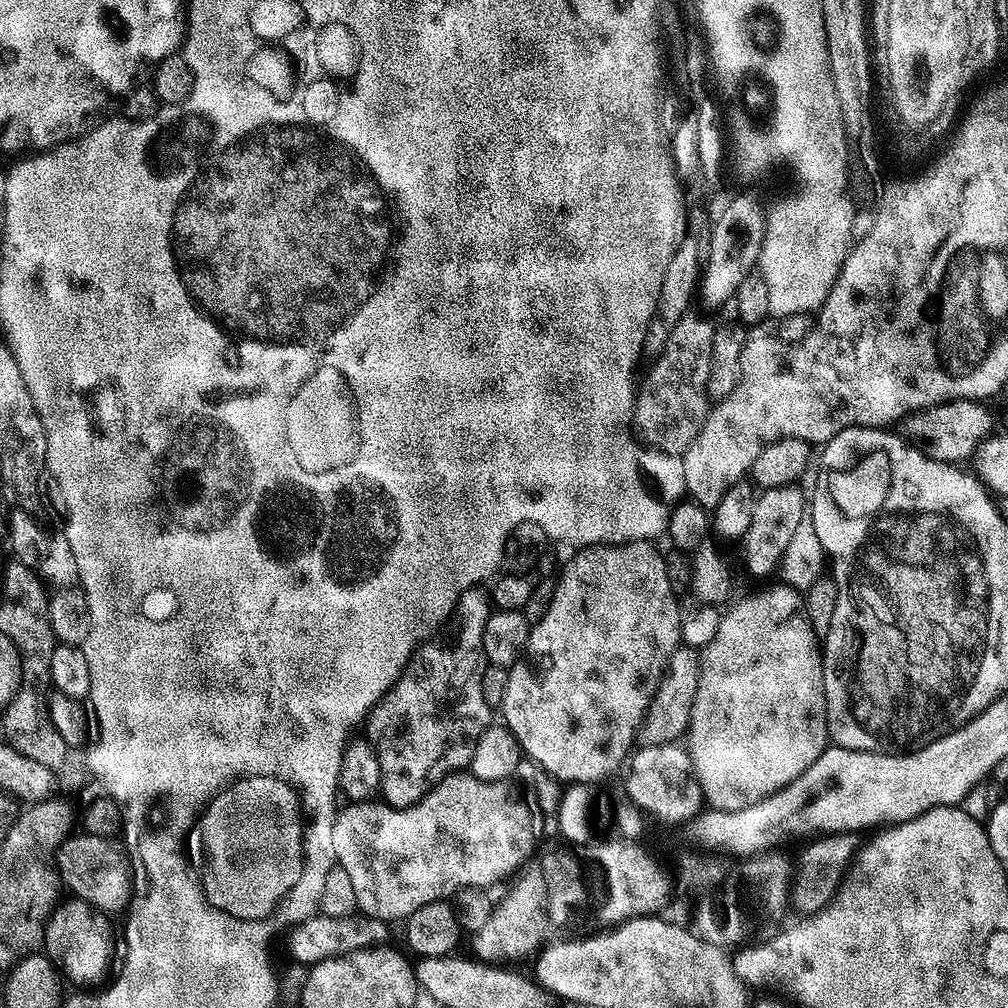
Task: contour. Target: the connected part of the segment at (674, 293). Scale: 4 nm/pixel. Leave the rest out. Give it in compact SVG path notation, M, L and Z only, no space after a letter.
M700 204L687 207L689 232L684 236L675 254L670 256L666 268L666 275L662 280L662 286L658 290L658 302L656 312L648 321L646 338L644 339L644 352L649 357L659 356L660 351L666 346L666 338L670 338L670 330L674 330L677 322L683 316L689 315L692 304L692 296L697 295L699 279L702 275L702 243L712 225L712 216Z

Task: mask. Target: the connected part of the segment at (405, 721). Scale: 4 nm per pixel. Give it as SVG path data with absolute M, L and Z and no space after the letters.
M477 586L468 588L460 595L459 602L456 603L456 609L448 617L443 628L436 633L435 636L424 641L423 644L417 647L413 652L411 660L404 668L402 675L396 679L396 685L391 688L388 693L383 696L379 702L372 707L372 711L368 713L366 727L366 739L372 745L372 749L376 751L378 758L378 766L380 767L380 790L379 795L382 797L383 803L389 804L392 808L408 808L411 804L417 804L426 793L433 788L438 781L444 777L452 775L453 772L458 772L467 769L472 763L472 755L474 754L474 746L478 742L480 735L485 732L488 725L493 723L494 712L489 708L486 698L482 698L482 674L486 667L484 659L484 647L482 646L482 630L486 630L486 622L488 617L492 615L494 605L490 599L489 593L483 587Z

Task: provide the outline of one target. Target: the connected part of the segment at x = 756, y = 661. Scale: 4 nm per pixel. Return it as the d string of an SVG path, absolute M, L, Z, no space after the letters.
M778 582L765 592L738 601L721 615L718 632L700 652L698 690L687 740L686 749L703 799L722 812L749 808L794 782L829 747L822 644L802 611L802 596L795 588Z

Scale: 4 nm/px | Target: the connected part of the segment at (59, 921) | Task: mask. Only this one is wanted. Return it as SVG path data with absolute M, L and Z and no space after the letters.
M75 898L65 899L52 912L48 925L44 927L43 947L65 981L96 984L107 974L112 964L112 924L108 920L111 919L99 908Z

